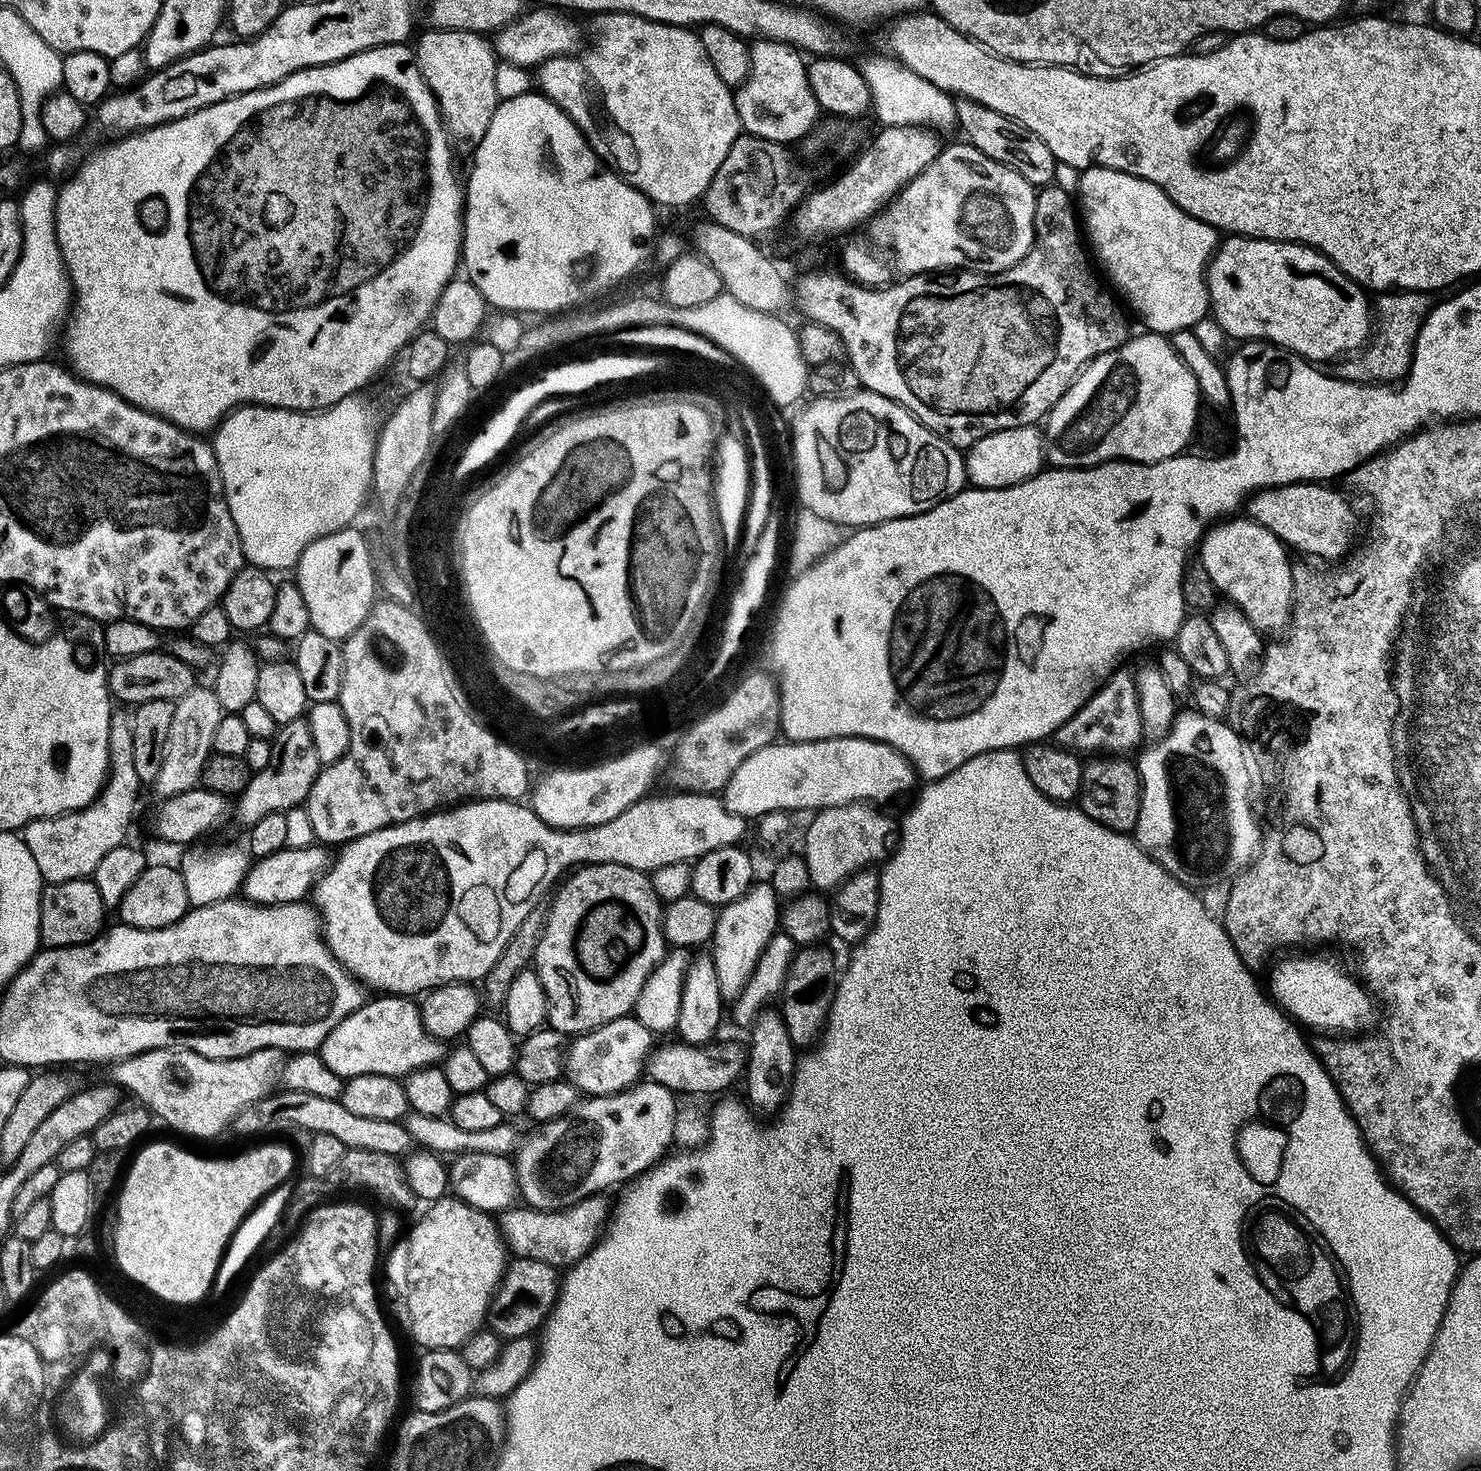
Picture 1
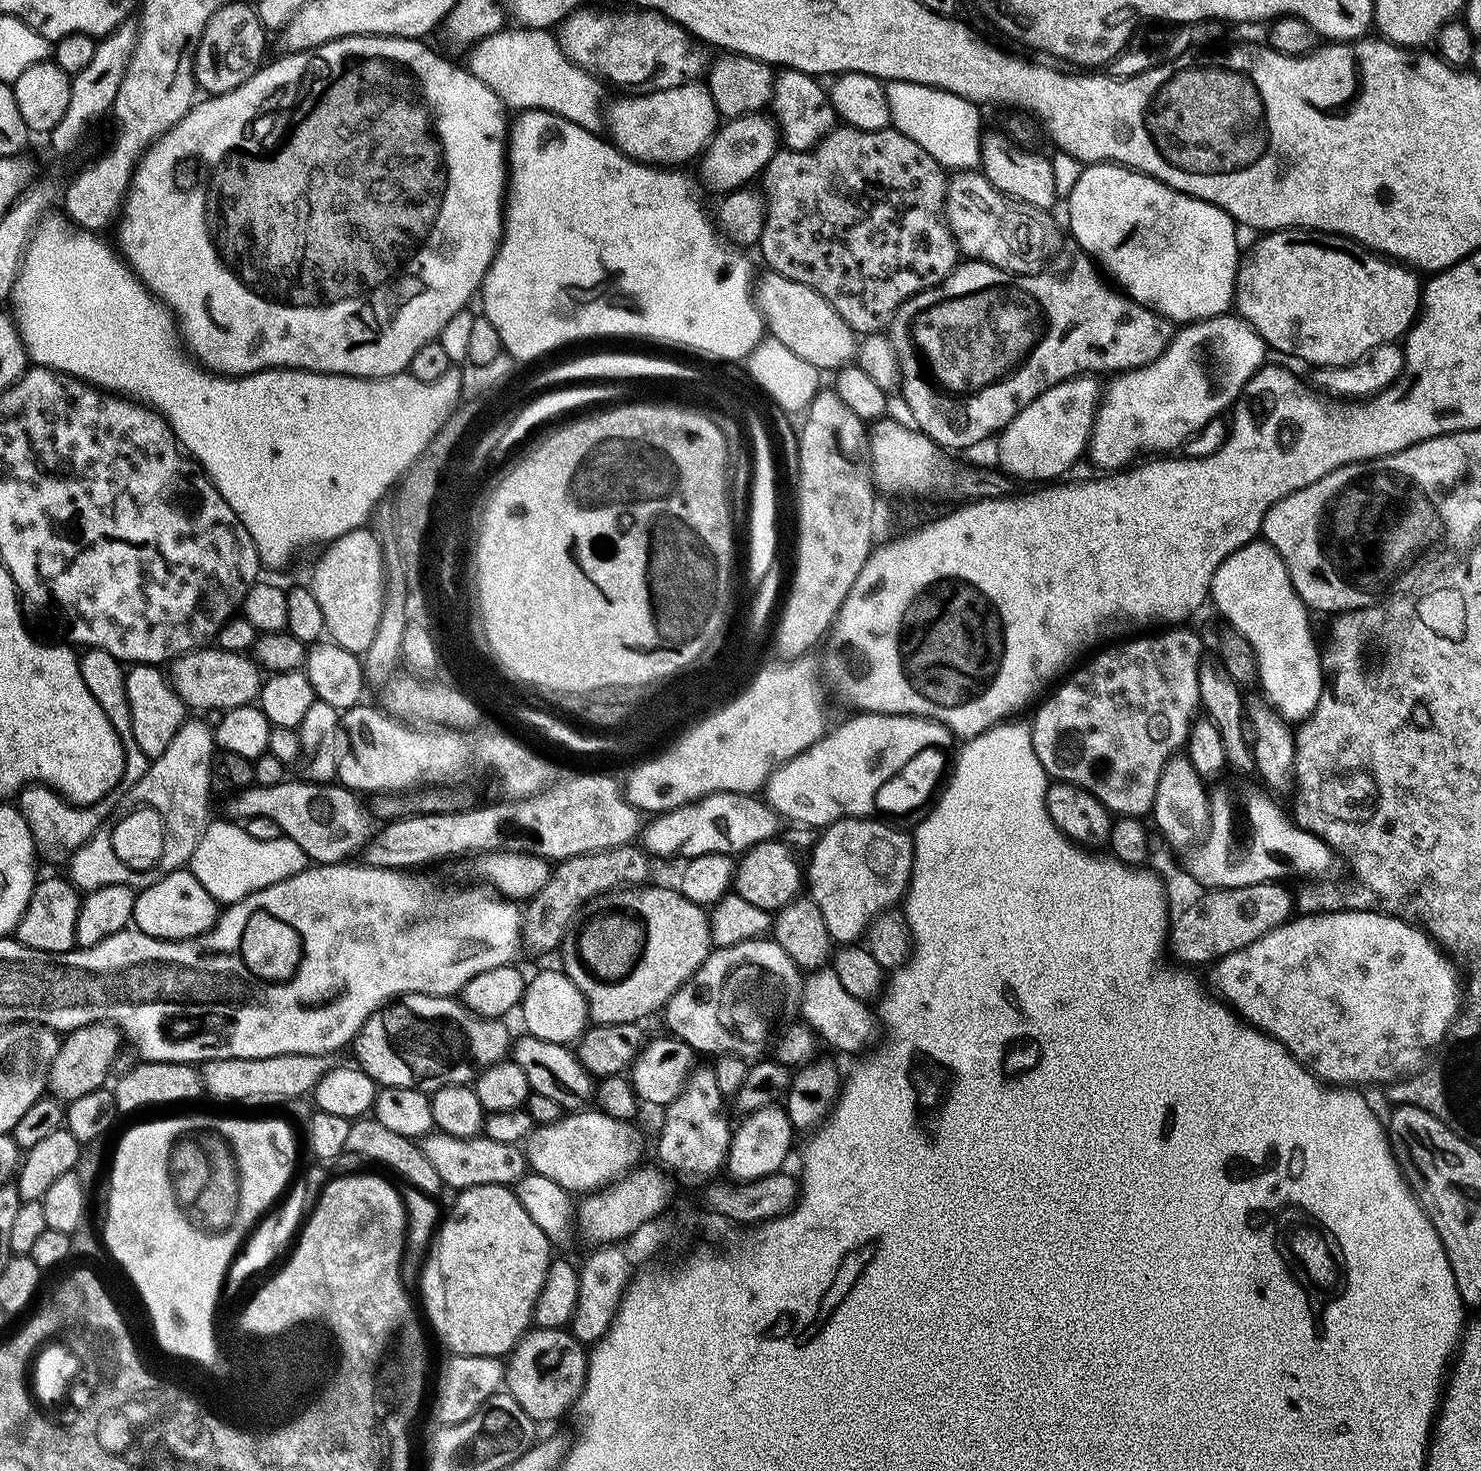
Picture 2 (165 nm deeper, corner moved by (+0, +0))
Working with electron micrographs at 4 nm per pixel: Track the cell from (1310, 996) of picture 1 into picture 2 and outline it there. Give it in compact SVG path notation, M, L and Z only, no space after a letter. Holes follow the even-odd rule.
M1355 910L1317 912L1300 914L1289 919L1286 924L1279 924L1262 938L1250 942L1242 950L1234 950L1211 965L1211 991L1223 1003L1227 1004L1241 1020L1259 1028L1267 1036L1273 1036L1283 1048L1289 1052L1319 1081L1333 1086L1363 1086L1362 1084L1391 1085L1399 1082L1425 1067L1424 1059L1431 1048L1439 1046L1446 1040L1446 1033L1451 1029L1462 1007L1462 976L1456 973L1457 965L1450 959L1449 953L1437 944L1423 928L1383 910Z

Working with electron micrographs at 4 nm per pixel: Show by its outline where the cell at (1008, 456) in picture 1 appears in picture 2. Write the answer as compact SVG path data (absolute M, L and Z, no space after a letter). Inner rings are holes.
M1081 374L1064 380L1052 388L1047 388L1042 395L1034 398L1030 406L1026 406L999 433L996 444L996 456L1000 459L999 467L1009 477L1017 476L1020 480L1040 480L1036 482L1052 482L1063 472L1068 472L1076 464L1079 456L1085 455L1088 440L1092 437L1092 423L1096 420L1096 409L1100 406L1102 384L1092 374Z

